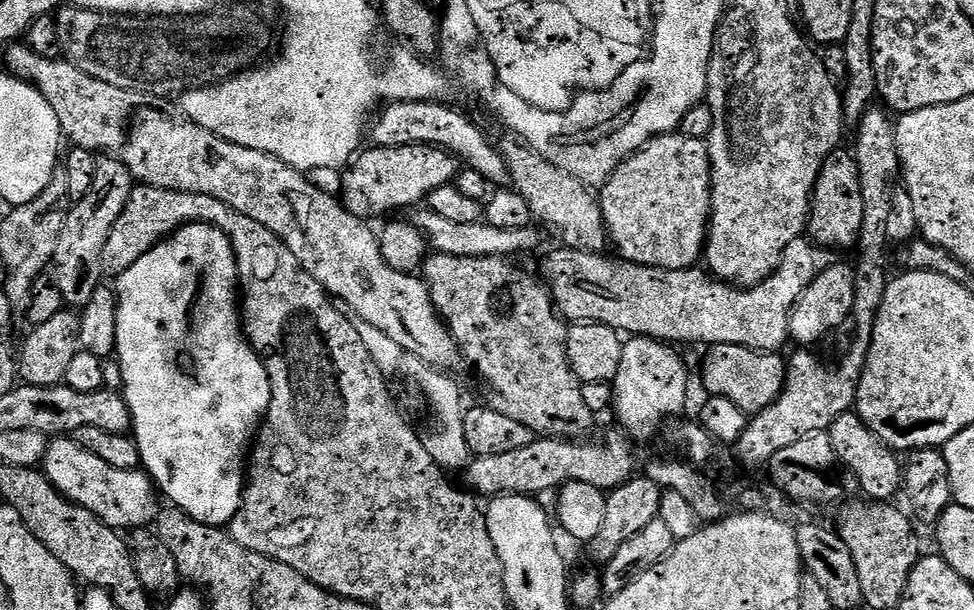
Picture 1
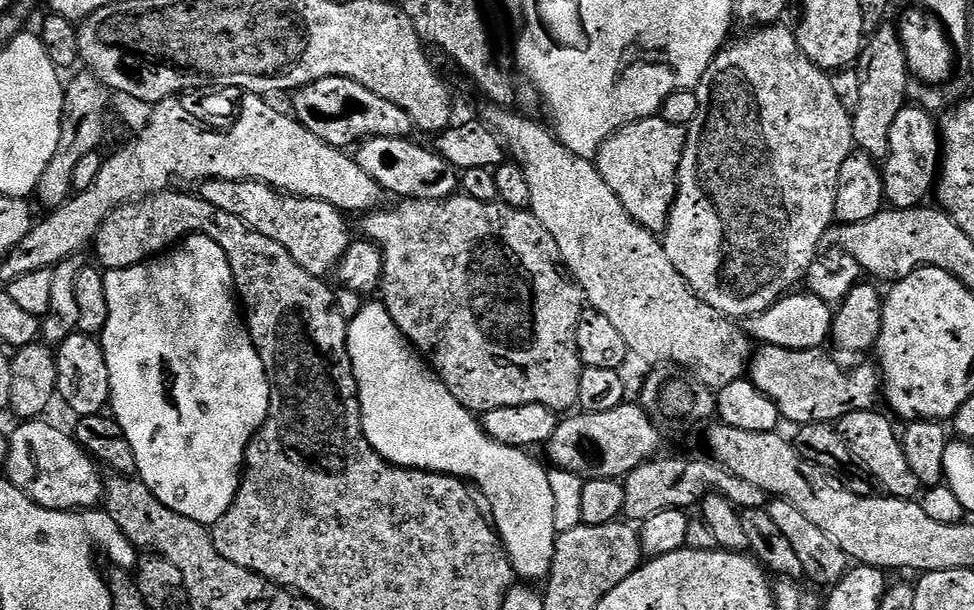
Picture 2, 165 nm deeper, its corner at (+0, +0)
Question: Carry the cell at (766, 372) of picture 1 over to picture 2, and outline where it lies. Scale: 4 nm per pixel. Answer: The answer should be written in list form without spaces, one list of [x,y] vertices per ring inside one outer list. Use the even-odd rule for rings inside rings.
[[[768,344],[755,349],[747,375],[759,392],[776,403],[787,423],[832,424],[851,412],[873,411],[881,403],[882,377],[875,363],[860,364],[847,372],[824,351],[823,347],[798,350]]]

